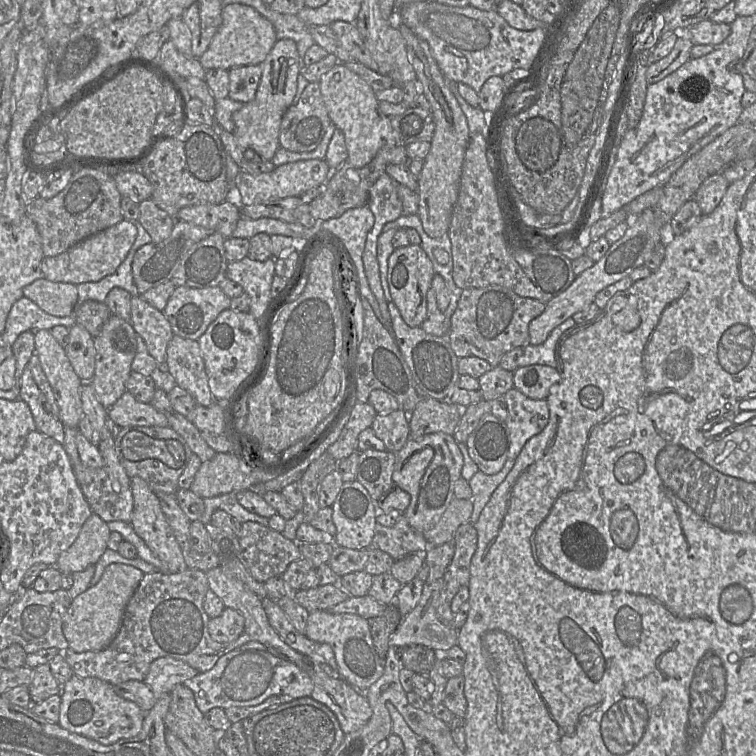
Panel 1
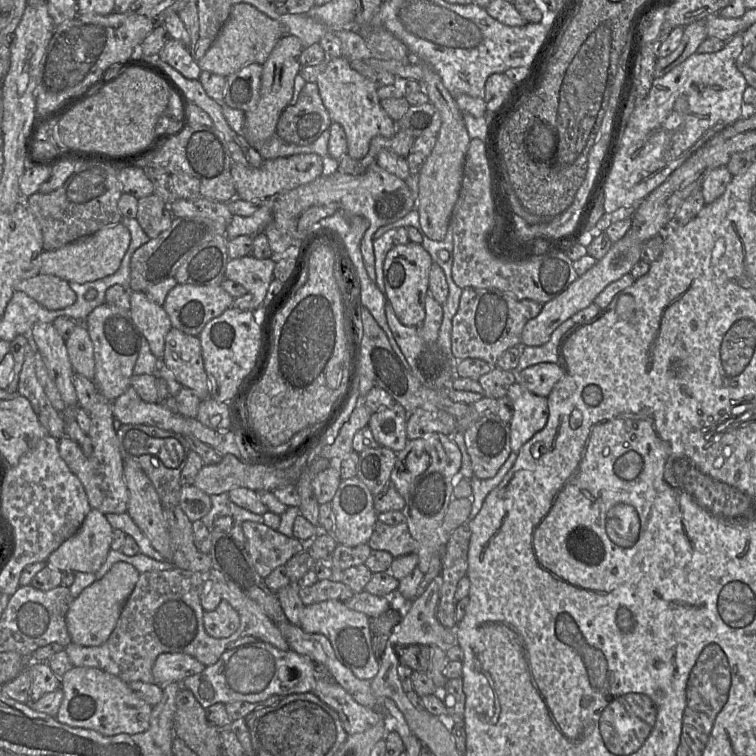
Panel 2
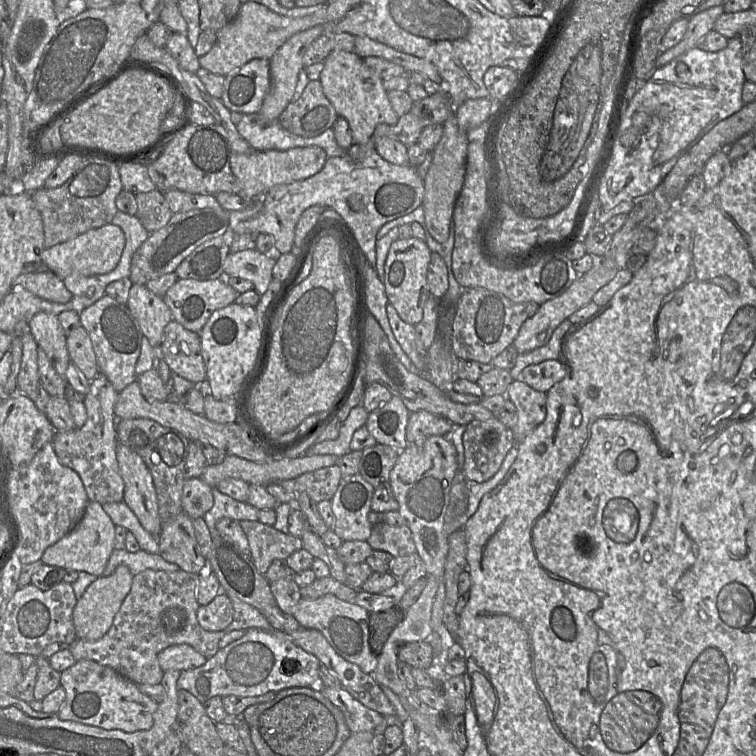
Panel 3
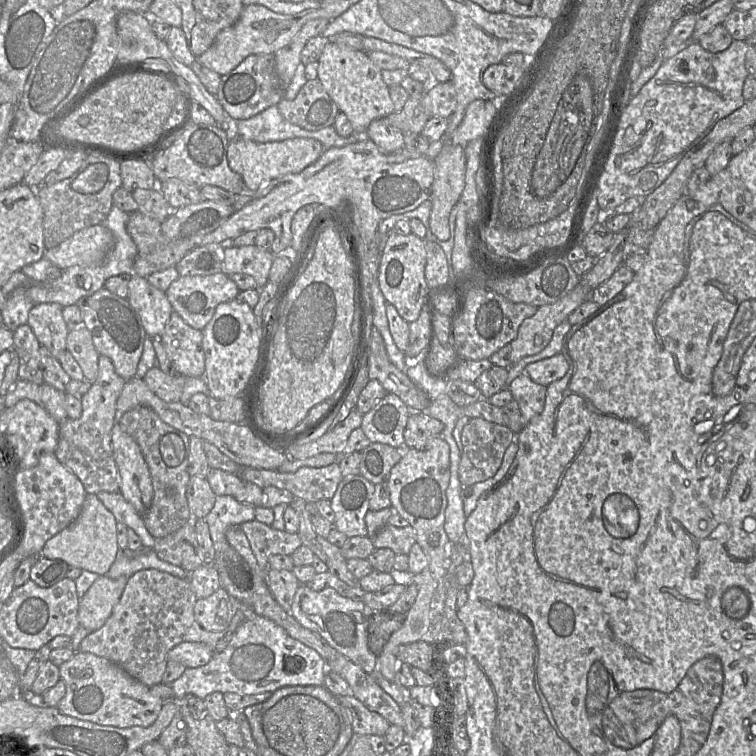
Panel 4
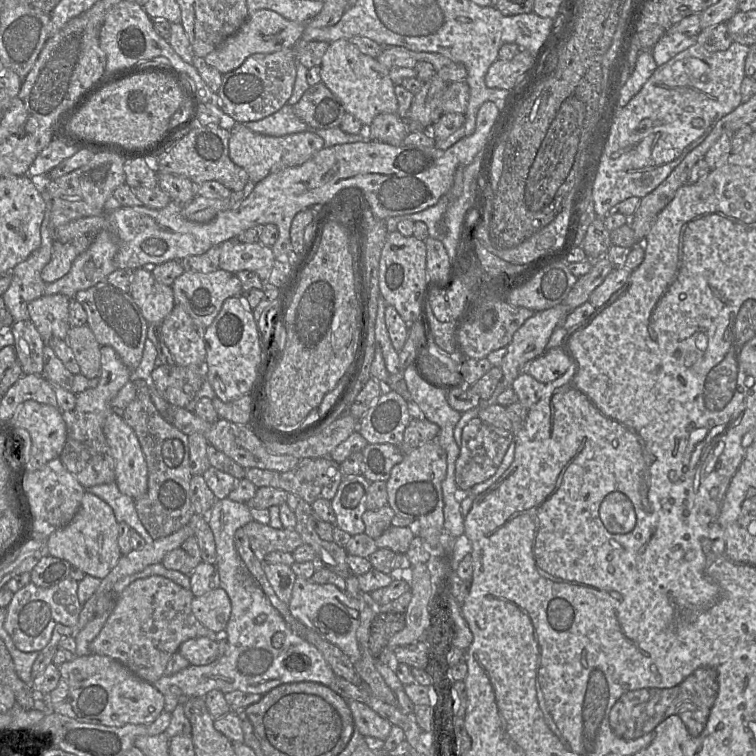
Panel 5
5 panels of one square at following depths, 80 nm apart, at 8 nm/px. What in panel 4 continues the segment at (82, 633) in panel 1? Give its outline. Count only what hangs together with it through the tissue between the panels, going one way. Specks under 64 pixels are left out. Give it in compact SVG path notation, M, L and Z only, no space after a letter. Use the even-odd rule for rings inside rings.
M98 577L79 601L79 625L90 633L100 629L118 603L129 578Z

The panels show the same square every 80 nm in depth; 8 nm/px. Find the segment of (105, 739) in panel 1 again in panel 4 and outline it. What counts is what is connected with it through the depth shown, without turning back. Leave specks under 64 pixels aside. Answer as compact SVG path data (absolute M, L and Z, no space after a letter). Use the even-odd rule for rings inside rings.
M75 652L74 656L59 667L60 679L66 685L66 694L57 705L60 713L79 720L89 721L102 726L130 728L152 725L164 704L164 701L150 692L150 687L131 677L126 671L113 662L91 653Z

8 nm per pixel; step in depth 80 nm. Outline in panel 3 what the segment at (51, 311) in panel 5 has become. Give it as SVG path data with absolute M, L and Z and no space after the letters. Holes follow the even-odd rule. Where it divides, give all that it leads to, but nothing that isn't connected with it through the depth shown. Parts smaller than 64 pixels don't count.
M38 312L30 320L29 329L56 372L65 378L71 360L66 346L67 336L59 322L58 315Z

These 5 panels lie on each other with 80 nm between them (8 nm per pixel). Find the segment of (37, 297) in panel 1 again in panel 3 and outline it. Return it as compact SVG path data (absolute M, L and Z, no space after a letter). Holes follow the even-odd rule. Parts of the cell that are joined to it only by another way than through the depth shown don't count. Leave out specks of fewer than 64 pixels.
M51 271L21 274L13 280L12 288L14 286L22 286L34 295L55 303L67 303L72 298L63 280Z

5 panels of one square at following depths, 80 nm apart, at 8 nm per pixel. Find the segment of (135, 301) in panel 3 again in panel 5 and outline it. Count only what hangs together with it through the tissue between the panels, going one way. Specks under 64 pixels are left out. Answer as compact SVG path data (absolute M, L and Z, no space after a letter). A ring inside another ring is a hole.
M151 268L133 271L129 294L149 324L161 324L175 306L172 287L156 281Z

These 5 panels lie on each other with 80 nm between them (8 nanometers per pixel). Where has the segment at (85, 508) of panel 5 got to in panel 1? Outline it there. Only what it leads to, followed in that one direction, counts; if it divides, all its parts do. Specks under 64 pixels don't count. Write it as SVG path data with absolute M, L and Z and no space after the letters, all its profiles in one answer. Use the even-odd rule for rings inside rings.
M95 513L85 521L74 543L63 551L56 564L61 573L73 574L95 565L108 549L108 524Z

